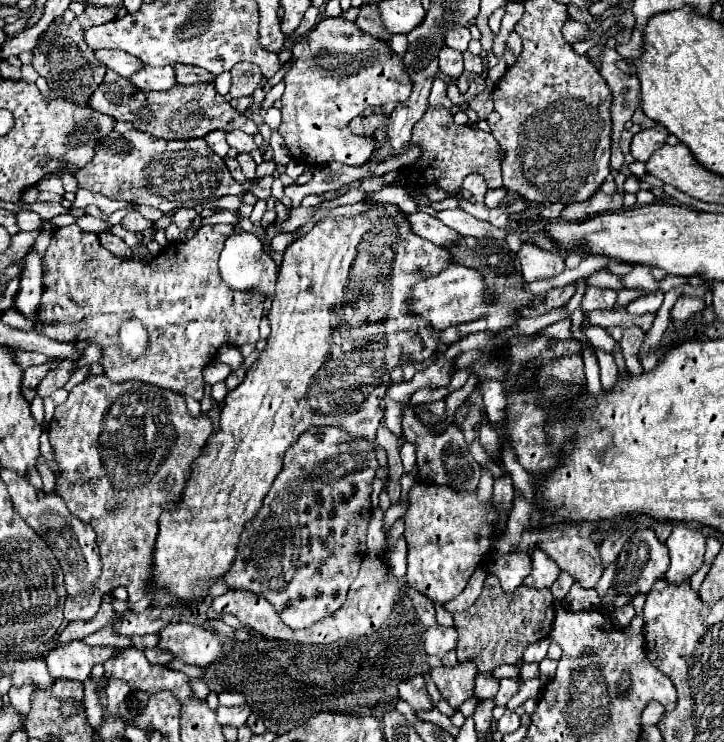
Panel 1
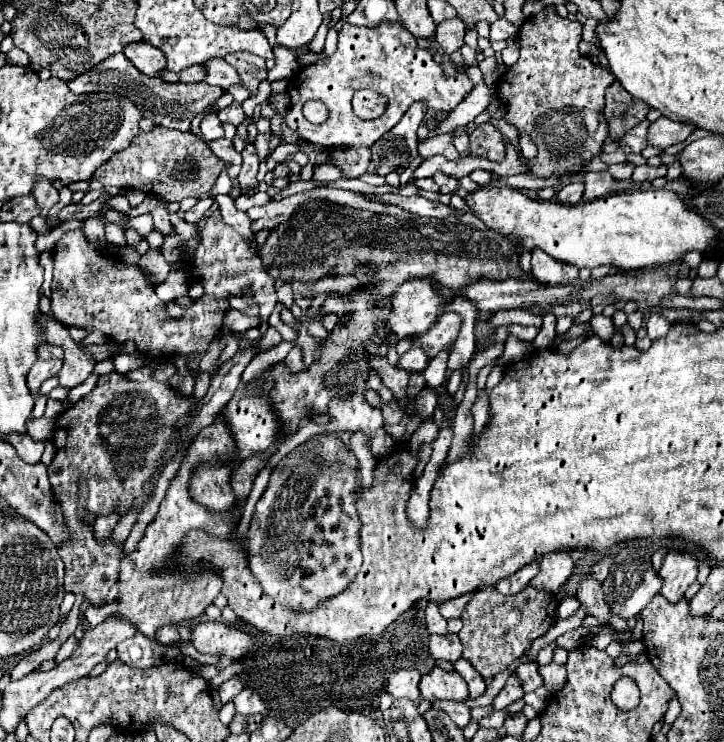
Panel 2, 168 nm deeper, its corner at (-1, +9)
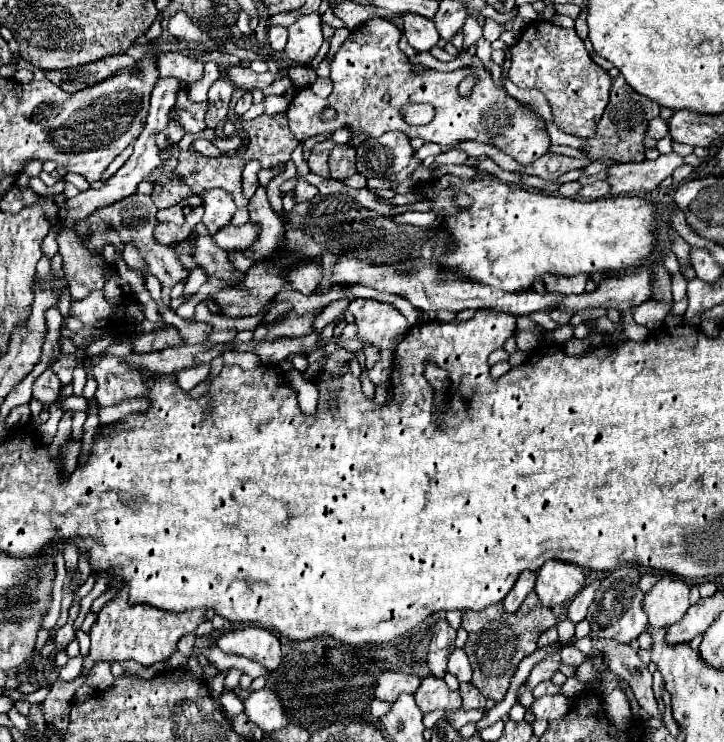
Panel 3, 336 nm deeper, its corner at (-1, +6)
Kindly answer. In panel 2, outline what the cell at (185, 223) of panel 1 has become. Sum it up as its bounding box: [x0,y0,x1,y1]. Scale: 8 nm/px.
[186,197,214,223]

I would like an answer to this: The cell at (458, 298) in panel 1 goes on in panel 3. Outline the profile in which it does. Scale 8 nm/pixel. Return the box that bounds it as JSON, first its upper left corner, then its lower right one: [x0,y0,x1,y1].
[348,298,410,352]

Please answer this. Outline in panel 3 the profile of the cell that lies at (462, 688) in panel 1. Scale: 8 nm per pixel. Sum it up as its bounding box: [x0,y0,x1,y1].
[414,676,462,712]

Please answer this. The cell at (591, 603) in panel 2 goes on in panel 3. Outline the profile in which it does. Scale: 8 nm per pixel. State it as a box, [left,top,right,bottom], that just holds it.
[600,638,660,718]

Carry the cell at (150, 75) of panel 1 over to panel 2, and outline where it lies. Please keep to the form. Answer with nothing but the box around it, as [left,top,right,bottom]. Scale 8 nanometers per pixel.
[162,65,206,83]

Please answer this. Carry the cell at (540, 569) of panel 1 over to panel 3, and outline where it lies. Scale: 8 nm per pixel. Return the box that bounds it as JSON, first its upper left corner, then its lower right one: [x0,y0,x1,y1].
[534,560,584,608]

